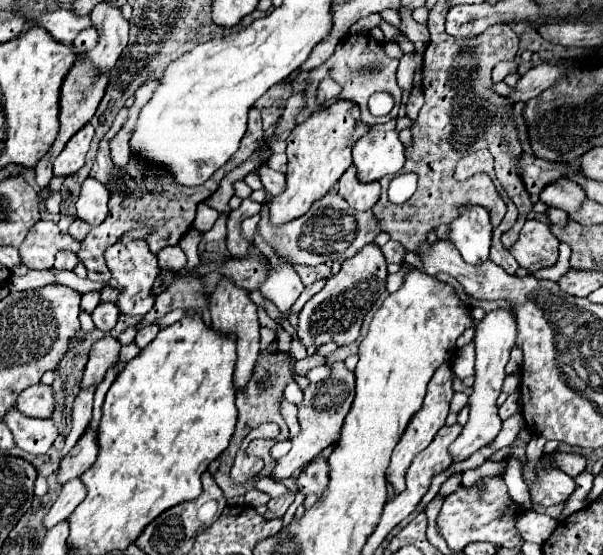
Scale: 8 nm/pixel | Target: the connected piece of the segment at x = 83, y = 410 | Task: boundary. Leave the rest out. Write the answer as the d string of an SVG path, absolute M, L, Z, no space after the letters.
M87 388L87 390L81 390L75 404L73 404L73 430L69 432L69 436L65 438L65 446L61 450L61 454L65 456L73 444L79 440L79 436L85 432L85 428L89 426L91 422L91 406L93 406L93 388Z

